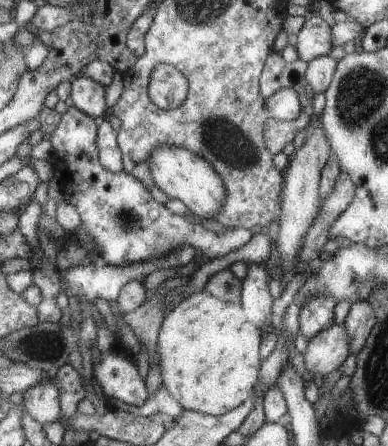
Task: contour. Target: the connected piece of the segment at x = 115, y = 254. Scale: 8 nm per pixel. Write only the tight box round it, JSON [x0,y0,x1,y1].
[49,105,254,267]

